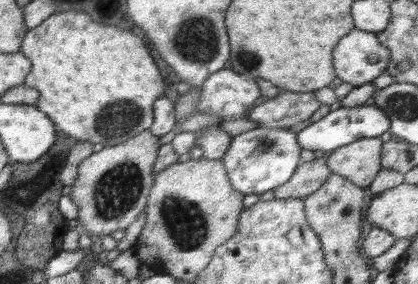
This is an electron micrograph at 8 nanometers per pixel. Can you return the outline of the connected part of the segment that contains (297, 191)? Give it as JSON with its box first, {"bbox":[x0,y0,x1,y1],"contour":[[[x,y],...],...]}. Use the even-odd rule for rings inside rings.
{"bbox":[273,158,333,198],"contour":[[[315,158],[312,161],[303,163],[294,172],[285,185],[273,189],[274,198],[305,198],[313,191],[316,191],[325,179],[333,173],[327,166],[326,158]]]}

